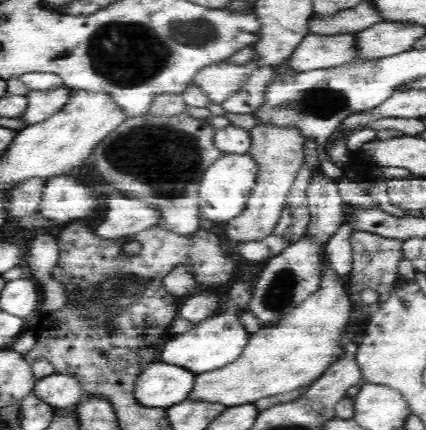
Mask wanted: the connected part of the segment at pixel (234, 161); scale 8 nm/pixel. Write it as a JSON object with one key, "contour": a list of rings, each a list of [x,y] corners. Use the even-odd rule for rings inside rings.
{"contour":[[[225,153],[212,163],[203,174],[199,186],[199,207],[201,218],[224,223],[245,207],[249,194],[255,185],[258,165],[248,153]]]}

